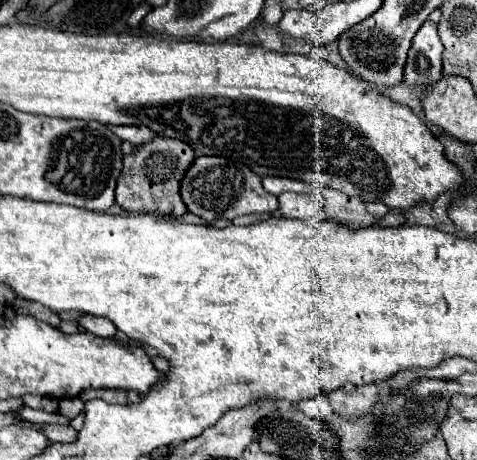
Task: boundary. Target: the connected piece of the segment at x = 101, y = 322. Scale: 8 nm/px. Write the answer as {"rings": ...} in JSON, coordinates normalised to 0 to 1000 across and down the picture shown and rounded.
{"rings":[[[189,683],[168,691],[168,709],[176,709],[180,722],[214,730],[214,735],[239,735],[243,730],[243,709],[235,709],[235,700],[226,700],[222,691],[193,691]]]}

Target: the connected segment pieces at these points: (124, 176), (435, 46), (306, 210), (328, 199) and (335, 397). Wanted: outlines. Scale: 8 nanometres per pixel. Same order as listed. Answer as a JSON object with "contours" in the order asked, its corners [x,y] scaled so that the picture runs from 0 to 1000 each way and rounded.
{"contours":[[[[348,296],[323,300],[323,309],[294,317],[281,335],[260,339],[256,348],[260,365],[247,387],[247,404],[243,404],[243,439],[256,448],[260,461],[273,461],[273,465],[277,461],[289,461],[289,465],[327,461],[327,448],[331,448],[335,465],[373,470],[373,474],[386,470],[390,448],[377,435],[373,409],[377,409],[377,387],[403,357],[403,343],[407,343],[407,330],[394,313],[369,309]]],[[[889,48],[864,87],[847,152],[855,187],[901,187],[927,165],[927,91],[914,61],[914,48]]],[[[616,417],[587,422],[583,443],[591,474],[654,474],[662,457],[662,448],[637,422],[616,422]]],[[[675,413],[671,417],[679,430],[679,457],[688,478],[700,478],[717,491],[734,491],[742,504],[759,496],[776,496],[792,487],[792,470],[771,465],[767,443],[746,430],[746,426],[725,426],[704,413]]],[[[730,835],[688,852],[683,865],[709,904],[742,913],[771,900],[771,891],[784,887],[784,878],[792,874],[792,839],[788,835],[763,835],[763,839]]]]}

